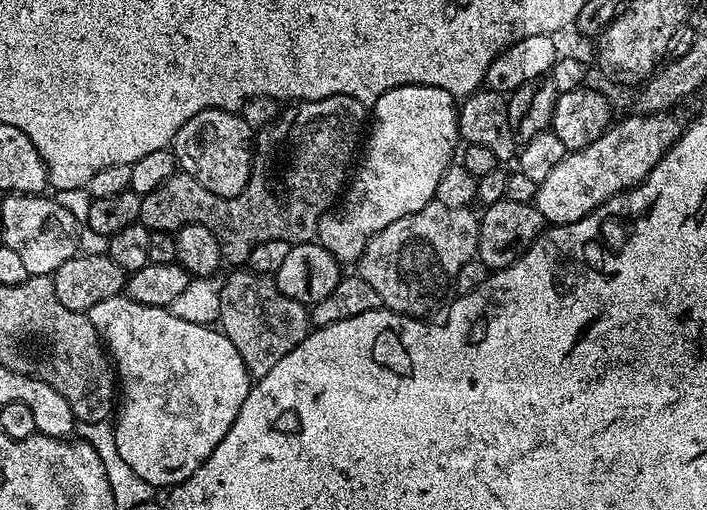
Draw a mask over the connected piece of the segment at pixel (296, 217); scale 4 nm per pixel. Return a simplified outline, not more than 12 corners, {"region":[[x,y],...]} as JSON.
{"region":[[303,101],[255,133],[252,177],[219,196],[180,170],[139,223],[206,226],[243,265],[309,243],[345,191],[366,105]]}

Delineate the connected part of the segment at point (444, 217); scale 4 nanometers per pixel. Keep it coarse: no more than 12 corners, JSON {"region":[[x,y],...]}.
{"region":[[433,202],[368,239],[358,275],[427,317],[476,256],[471,207]]}

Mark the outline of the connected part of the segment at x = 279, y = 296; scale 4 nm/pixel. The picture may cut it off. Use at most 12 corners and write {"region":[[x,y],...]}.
{"region":[[232,272],[218,328],[259,378],[308,337],[273,277]]}

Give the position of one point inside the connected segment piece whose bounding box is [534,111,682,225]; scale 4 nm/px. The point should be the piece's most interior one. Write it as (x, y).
(621, 158)

